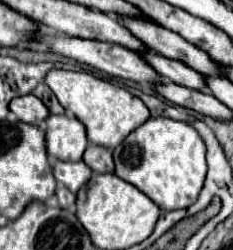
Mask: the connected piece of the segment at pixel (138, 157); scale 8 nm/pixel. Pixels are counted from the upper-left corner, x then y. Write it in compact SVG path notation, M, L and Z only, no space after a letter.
M149 117L143 125L131 131L121 145L113 149L115 175L143 191L161 211L183 209L195 203L207 173L205 143L199 133L169 117Z

